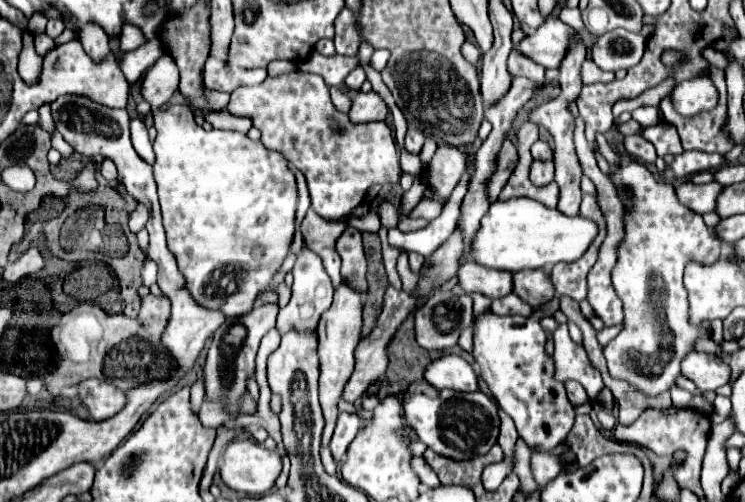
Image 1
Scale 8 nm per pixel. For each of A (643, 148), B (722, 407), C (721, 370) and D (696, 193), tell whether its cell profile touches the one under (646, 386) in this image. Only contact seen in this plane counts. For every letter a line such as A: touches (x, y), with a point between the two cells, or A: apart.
A: touches (640, 162)
B: apart
C: touches (683, 359)
D: touches (684, 204)

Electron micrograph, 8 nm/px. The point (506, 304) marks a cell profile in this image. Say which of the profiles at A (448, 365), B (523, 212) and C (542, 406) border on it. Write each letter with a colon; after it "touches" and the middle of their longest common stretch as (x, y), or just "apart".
A: apart
B: apart
C: touches (510, 314)

